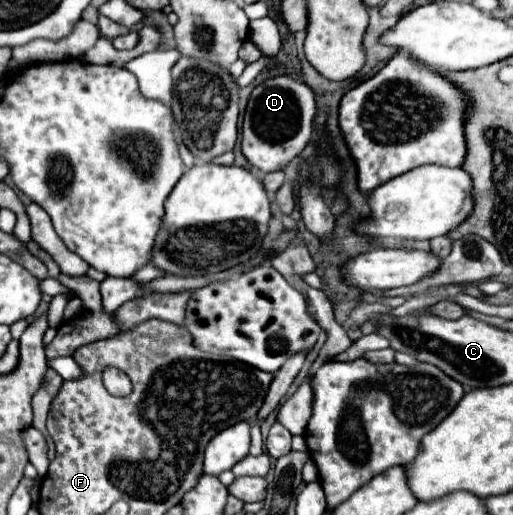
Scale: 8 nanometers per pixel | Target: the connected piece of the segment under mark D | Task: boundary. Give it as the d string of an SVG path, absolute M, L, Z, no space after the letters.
M275 77L257 85L249 97L241 153L245 159L257 167L261 173L271 173L285 169L291 159L295 159L311 139L311 123L315 117L313 91L291 77Z

